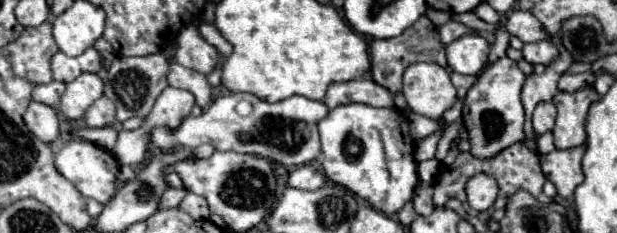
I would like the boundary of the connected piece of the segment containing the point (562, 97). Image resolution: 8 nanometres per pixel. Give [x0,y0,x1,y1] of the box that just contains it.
[552,85,600,149]

